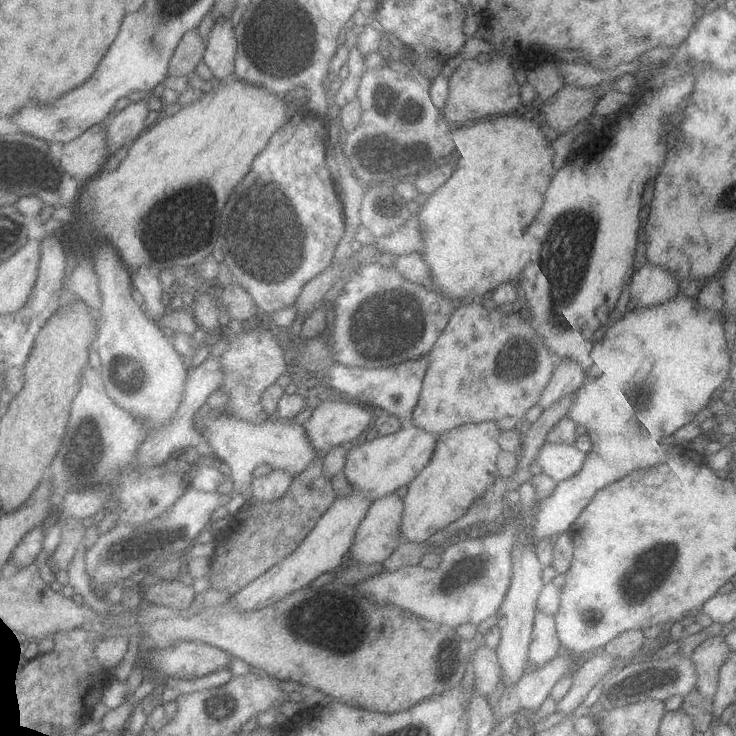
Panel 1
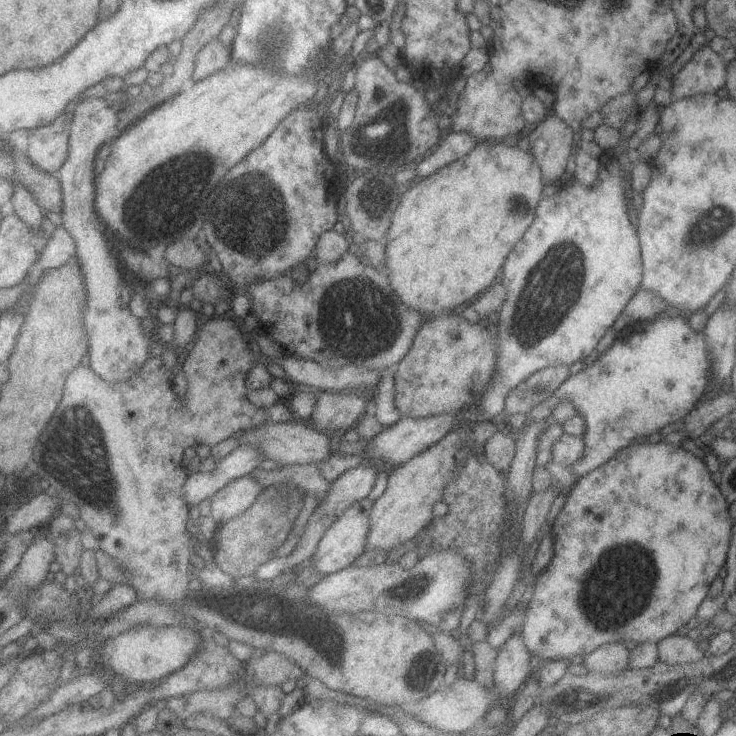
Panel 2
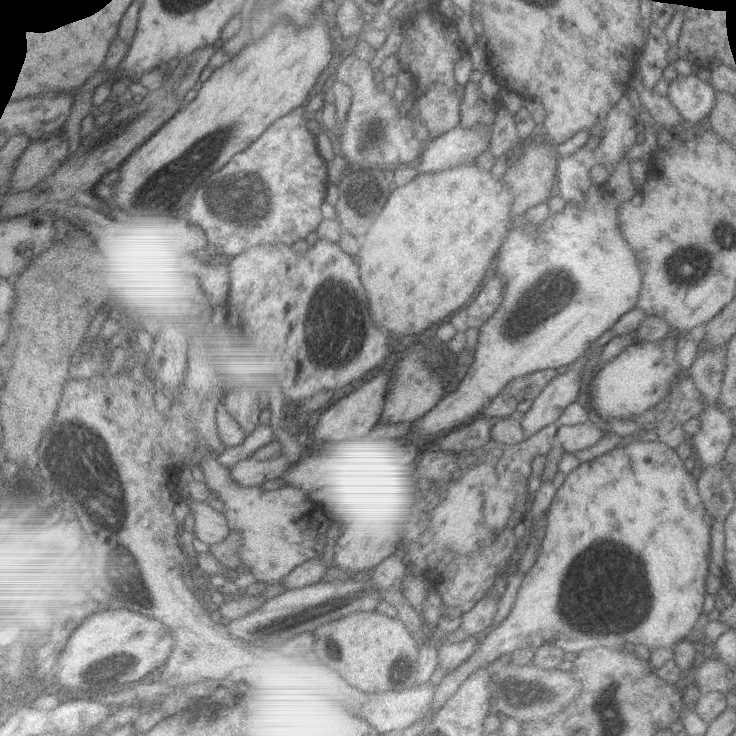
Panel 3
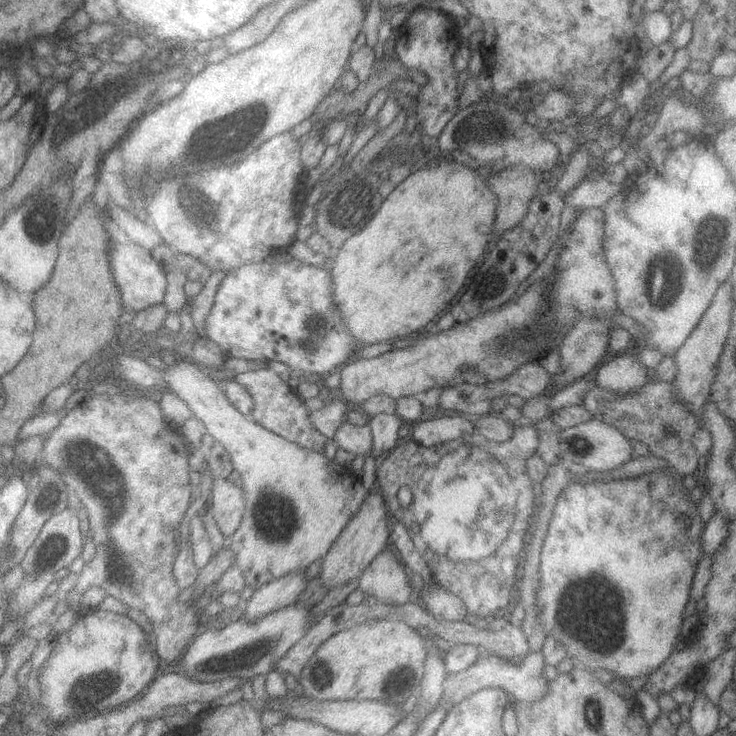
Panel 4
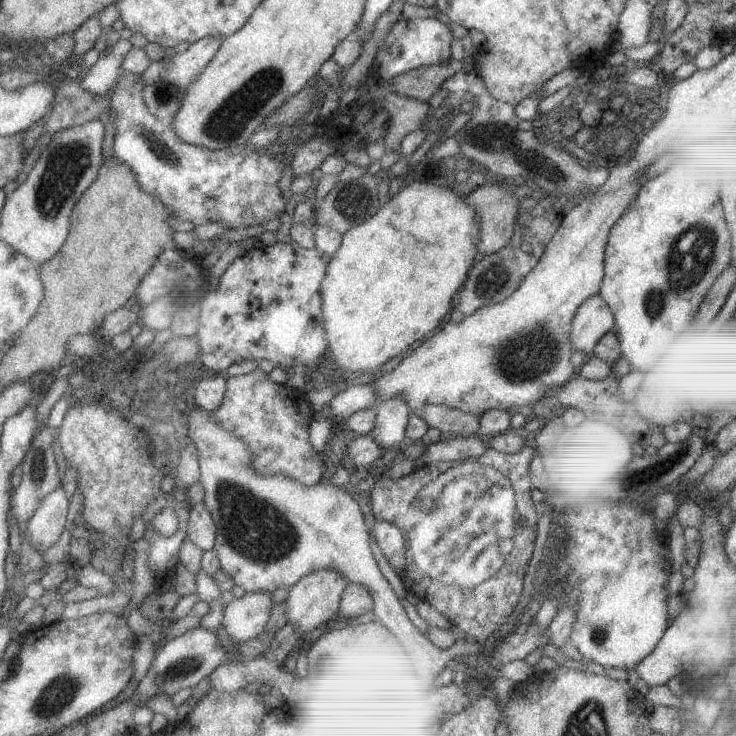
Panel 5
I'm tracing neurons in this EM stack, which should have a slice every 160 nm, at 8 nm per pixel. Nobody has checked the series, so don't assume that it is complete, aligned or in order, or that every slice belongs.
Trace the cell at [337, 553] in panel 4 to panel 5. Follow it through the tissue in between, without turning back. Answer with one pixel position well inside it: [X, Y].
[316, 598]

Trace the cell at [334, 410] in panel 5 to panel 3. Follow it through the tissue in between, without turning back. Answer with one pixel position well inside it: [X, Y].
[248, 473]

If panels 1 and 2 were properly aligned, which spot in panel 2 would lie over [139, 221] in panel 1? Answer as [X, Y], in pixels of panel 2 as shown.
[125, 209]

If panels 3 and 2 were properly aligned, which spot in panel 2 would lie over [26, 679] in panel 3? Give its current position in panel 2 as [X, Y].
[39, 682]

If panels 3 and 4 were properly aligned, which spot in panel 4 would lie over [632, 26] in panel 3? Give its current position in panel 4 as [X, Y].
[649, 14]

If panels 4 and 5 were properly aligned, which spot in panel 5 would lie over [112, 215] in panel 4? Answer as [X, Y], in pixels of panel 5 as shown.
[122, 206]

